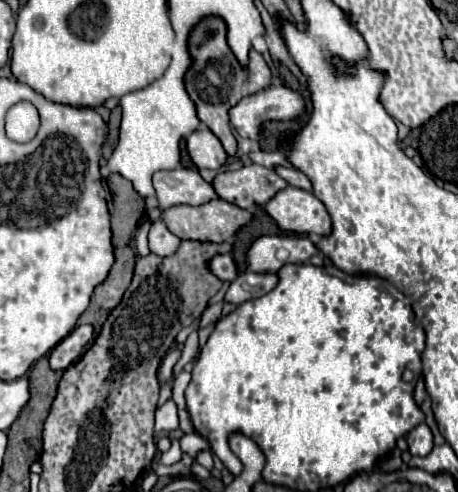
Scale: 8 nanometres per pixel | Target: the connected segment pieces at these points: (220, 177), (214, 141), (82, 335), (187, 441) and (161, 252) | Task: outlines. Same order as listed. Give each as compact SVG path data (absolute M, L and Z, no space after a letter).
M259 164L219 172L213 178L213 188L217 196L239 208L263 206L285 186L287 182L281 176L277 176L271 168Z
M209 128L195 130L187 138L187 150L197 168L219 170L227 160L227 154L225 154L219 138Z
M77 326L65 340L61 340L55 350L49 356L51 368L61 370L69 368L85 350L85 344L93 338L93 328L91 326Z
M185 434L183 438L181 438L181 450L185 452L185 454L189 454L191 458L195 458L201 450L209 450L209 442L203 438L203 436L199 436L199 434Z
M155 220L149 230L149 248L157 256L171 256L179 248L179 238L171 234L163 220Z

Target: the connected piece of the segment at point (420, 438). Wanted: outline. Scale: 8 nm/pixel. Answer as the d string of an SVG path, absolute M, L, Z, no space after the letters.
M419 424L415 426L409 434L407 434L407 444L409 444L409 452L413 456L427 456L433 448L433 434L429 430L427 424Z

